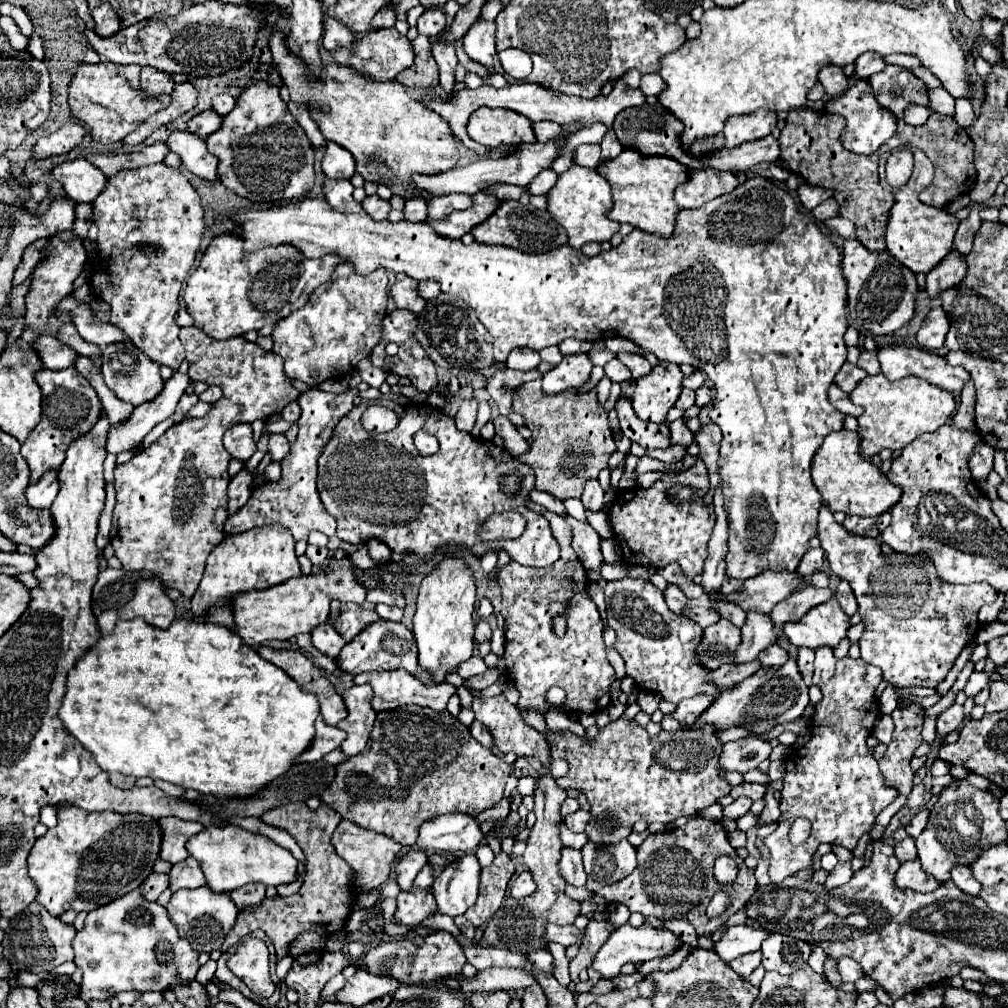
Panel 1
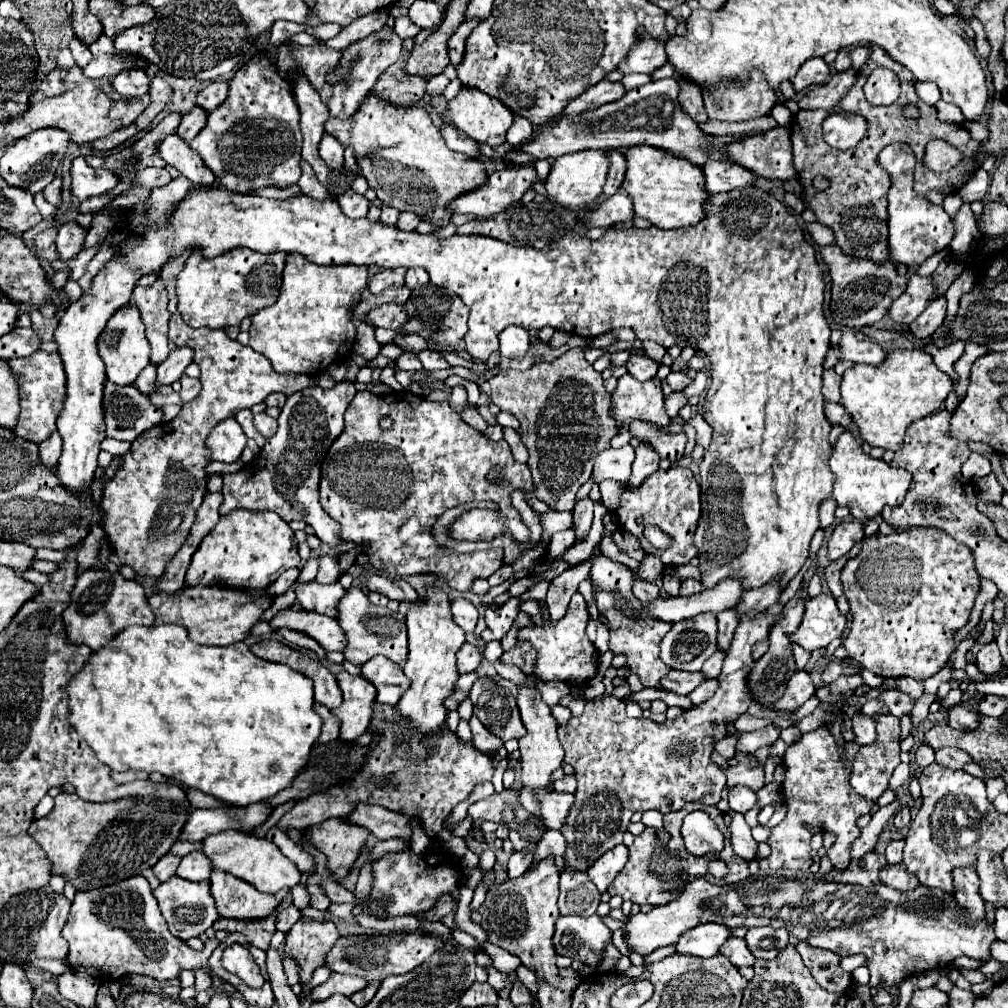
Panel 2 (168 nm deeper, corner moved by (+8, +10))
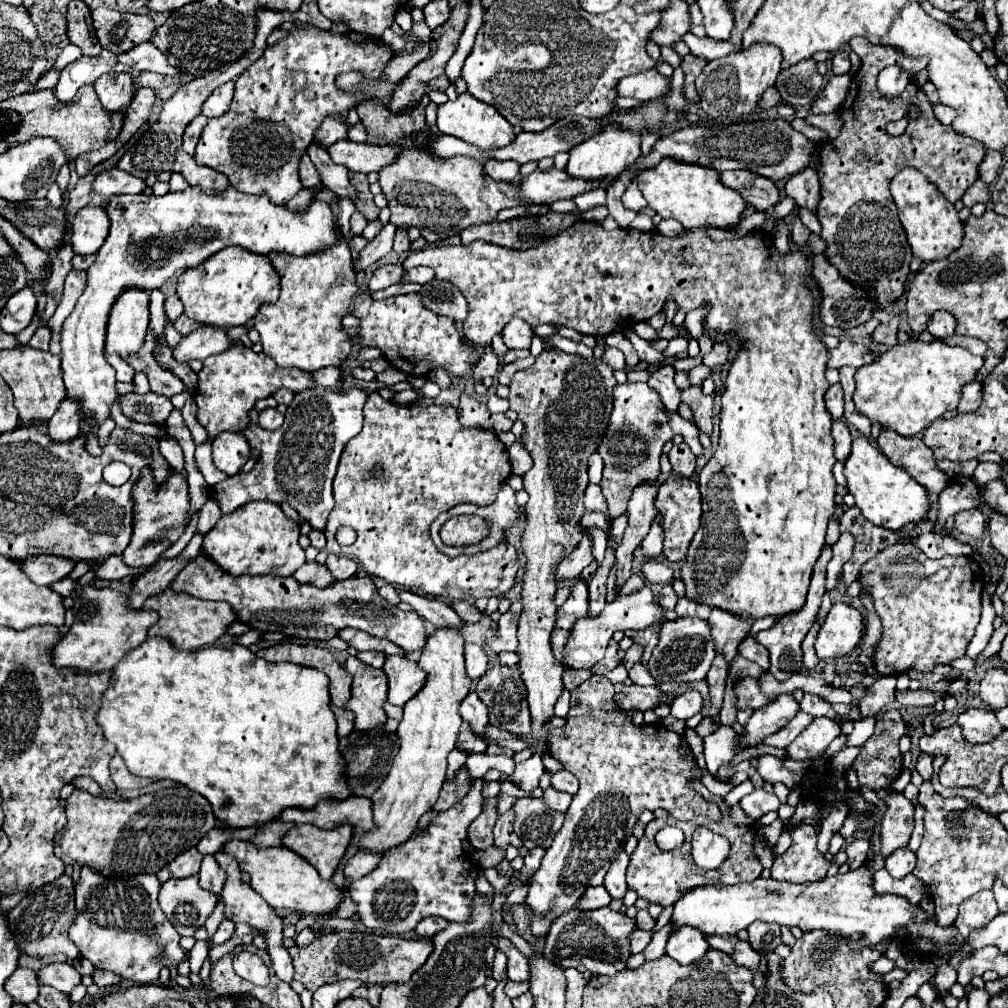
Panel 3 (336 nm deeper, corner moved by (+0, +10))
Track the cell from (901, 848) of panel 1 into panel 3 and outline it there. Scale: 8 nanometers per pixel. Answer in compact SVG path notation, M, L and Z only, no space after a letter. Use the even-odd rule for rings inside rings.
M908 846L902 850L894 850L894 854L886 858L886 870L894 878L904 878L914 870L914 866L916 866L916 854Z

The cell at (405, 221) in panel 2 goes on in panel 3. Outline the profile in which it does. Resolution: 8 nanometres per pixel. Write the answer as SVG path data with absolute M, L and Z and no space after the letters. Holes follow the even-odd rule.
M402 226L396 230L396 238L394 238L394 252L396 254L404 254L410 248L410 238L408 238L408 228Z

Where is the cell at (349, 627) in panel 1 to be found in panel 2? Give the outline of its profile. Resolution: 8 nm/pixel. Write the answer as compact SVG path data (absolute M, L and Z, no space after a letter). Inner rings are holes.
M316 580L310 582L294 582L294 592L298 604L308 612L318 612L334 618L334 606L338 604L338 598L346 594L346 590L340 586L340 582L334 584L318 584Z

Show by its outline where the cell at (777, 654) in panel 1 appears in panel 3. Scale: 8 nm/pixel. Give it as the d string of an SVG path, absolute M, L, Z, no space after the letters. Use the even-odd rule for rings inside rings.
M746 636L746 638L740 642L738 652L740 652L746 660L756 662L762 670L768 670L768 654L766 654L766 648L764 648L762 644L758 644L752 636Z

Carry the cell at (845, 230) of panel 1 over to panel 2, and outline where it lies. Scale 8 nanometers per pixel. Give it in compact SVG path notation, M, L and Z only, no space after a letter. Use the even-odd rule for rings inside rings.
M818 222L808 224L808 234L810 238L818 244L818 246L826 246L826 244L834 244L834 232Z

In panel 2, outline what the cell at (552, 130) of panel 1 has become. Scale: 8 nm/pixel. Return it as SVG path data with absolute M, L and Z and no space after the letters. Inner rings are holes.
M516 118L508 130L506 142L508 144L520 144L520 142L524 142L524 138L530 138L530 134L532 134L532 124L526 122L524 118Z

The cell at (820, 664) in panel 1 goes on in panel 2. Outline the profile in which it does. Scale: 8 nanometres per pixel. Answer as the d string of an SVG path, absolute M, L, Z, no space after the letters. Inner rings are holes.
M800 670L788 680L784 696L780 700L776 700L774 704L764 706L764 708L770 708L774 712L794 712L796 708L800 708L814 694L814 690L816 688L812 684L812 676L804 670Z

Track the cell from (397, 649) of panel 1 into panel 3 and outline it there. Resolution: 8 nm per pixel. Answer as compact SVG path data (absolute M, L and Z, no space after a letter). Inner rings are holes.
M198 554L194 562L190 562L172 582L176 592L188 592L194 598L206 600L226 600L232 604L240 622L248 622L252 628L260 632L268 632L268 628L276 628L292 638L308 638L318 640L318 618L328 618L330 634L324 638L332 638L336 628L358 628L366 630L366 634L374 634L374 638L384 638L394 642L410 654L414 650L422 650L426 642L426 630L422 618L416 612L402 612L396 606L390 606L384 598L378 596L378 590L370 576L354 576L342 582L334 582L328 588L316 588L310 584L298 584L294 576L230 576L214 562L210 562L204 554Z

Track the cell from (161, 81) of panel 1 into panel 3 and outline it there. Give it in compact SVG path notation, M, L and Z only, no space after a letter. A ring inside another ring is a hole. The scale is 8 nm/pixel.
M102 74L94 82L96 94L102 102L102 106L110 112L124 110L130 106L132 96L136 94L136 80L132 74Z

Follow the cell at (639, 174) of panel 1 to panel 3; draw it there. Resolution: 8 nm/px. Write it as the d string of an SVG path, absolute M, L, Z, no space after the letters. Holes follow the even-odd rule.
M664 158L654 170L642 170L636 178L636 184L648 206L656 210L656 214L660 214L662 218L674 218L684 228L698 228L706 224L714 228L736 226L740 222L742 210L746 208L746 202L738 192L722 186L720 174L716 170L684 164L674 158Z

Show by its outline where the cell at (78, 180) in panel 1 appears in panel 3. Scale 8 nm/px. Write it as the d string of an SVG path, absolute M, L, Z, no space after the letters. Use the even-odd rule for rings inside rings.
M118 168L100 172L92 184L92 190L104 198L116 196L116 194L140 194L144 188L146 188L144 180L132 174L126 174Z

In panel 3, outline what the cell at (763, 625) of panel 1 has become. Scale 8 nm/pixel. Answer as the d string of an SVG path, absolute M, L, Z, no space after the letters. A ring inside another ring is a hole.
M698 690L684 692L684 694L676 696L672 702L672 716L682 718L682 720L692 718L700 710L702 710L702 694Z

